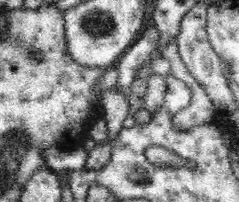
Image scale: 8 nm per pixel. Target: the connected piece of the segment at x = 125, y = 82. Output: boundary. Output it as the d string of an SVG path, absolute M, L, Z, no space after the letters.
M145 21L144 28L140 36L128 47L127 51L117 61L116 68L119 70L119 77L116 85L120 85L120 91L129 97L131 93L131 83L135 80L137 71L152 58L152 51L156 47L158 40L157 28L149 27Z

